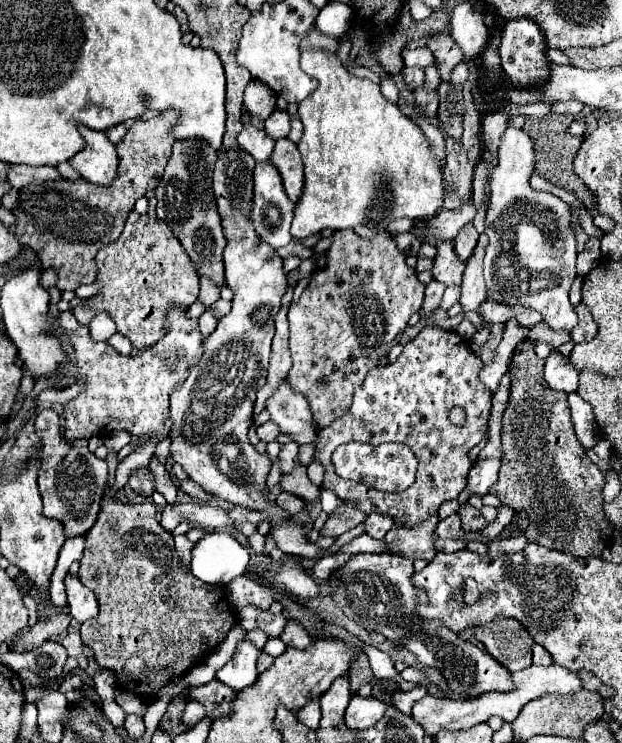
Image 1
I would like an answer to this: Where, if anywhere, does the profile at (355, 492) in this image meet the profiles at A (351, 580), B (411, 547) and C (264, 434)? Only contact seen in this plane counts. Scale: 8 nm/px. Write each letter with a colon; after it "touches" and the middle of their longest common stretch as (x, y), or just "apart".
A: apart
B: touches (417, 522)
C: apart

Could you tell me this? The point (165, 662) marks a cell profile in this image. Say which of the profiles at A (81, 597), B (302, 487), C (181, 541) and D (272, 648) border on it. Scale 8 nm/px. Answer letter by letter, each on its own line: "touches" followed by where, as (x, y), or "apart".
A: touches (94, 594)
B: apart
C: touches (177, 554)
D: apart

